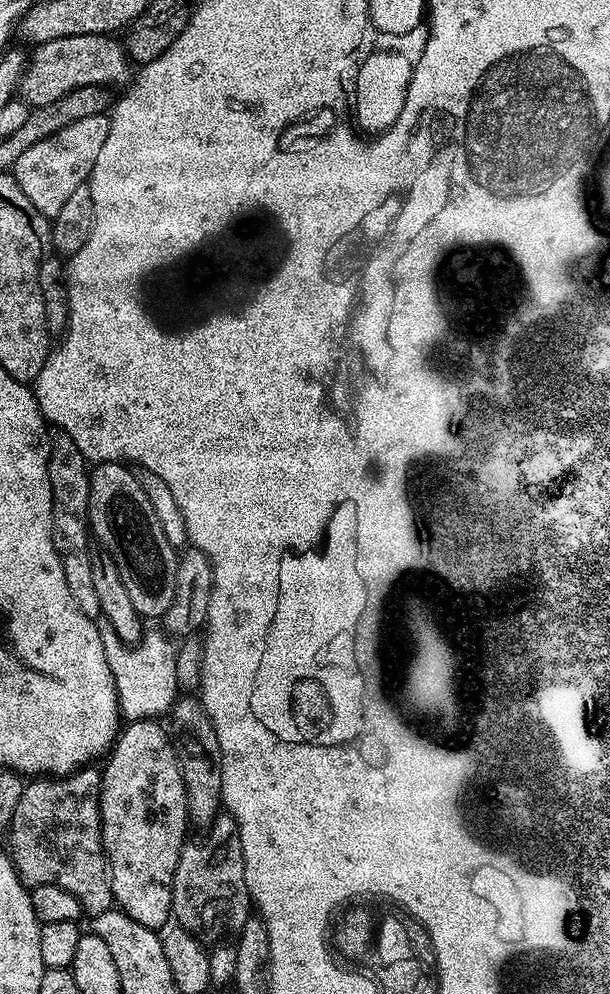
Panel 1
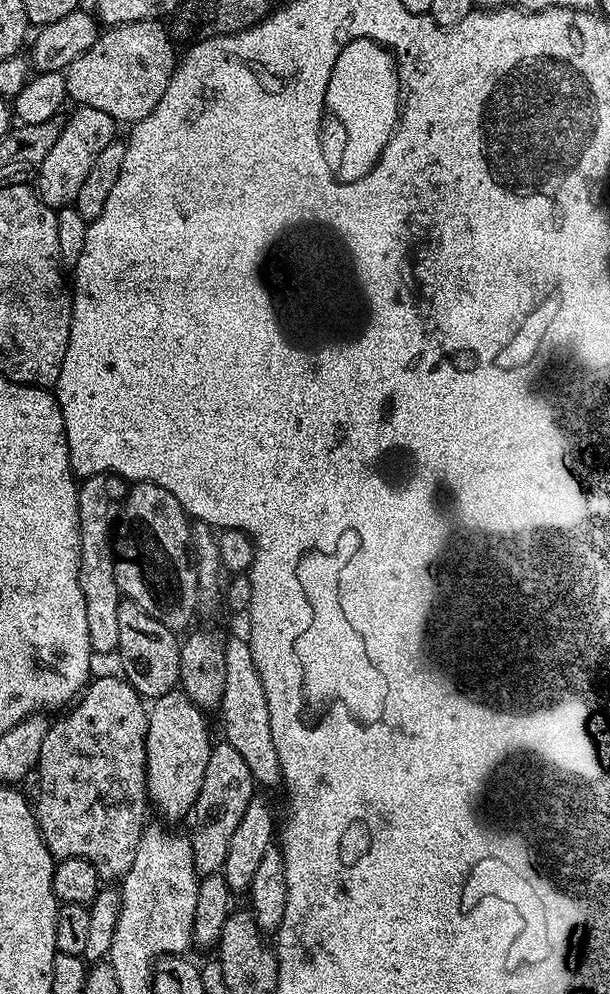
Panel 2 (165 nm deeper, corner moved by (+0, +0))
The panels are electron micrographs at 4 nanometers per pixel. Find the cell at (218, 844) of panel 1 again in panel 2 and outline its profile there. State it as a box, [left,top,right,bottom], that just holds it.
[190,740,255,874]

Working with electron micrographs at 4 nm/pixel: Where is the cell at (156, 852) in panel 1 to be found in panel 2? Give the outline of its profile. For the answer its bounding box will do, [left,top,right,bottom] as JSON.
[144,690,214,820]

